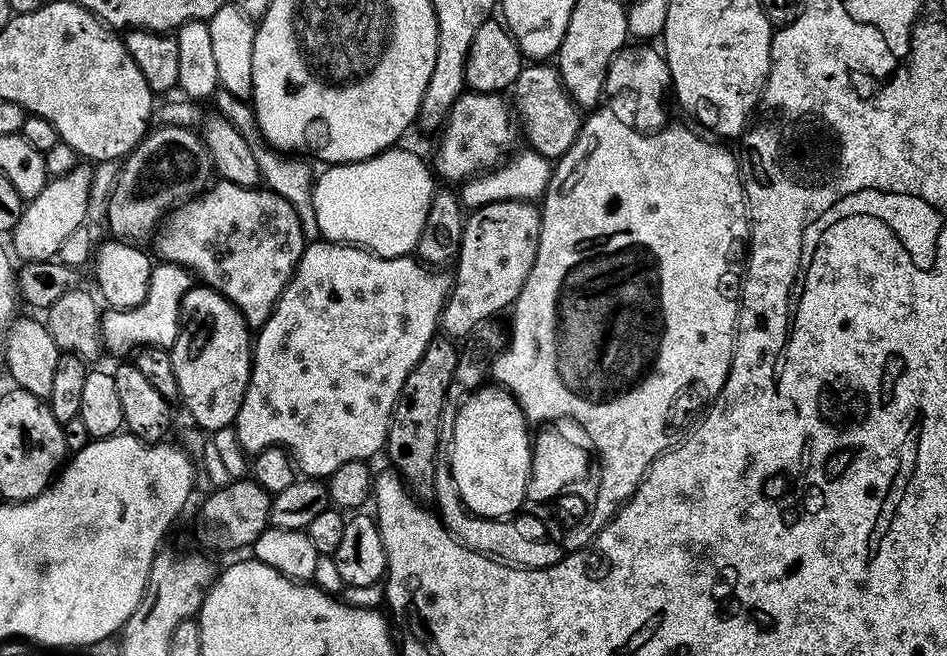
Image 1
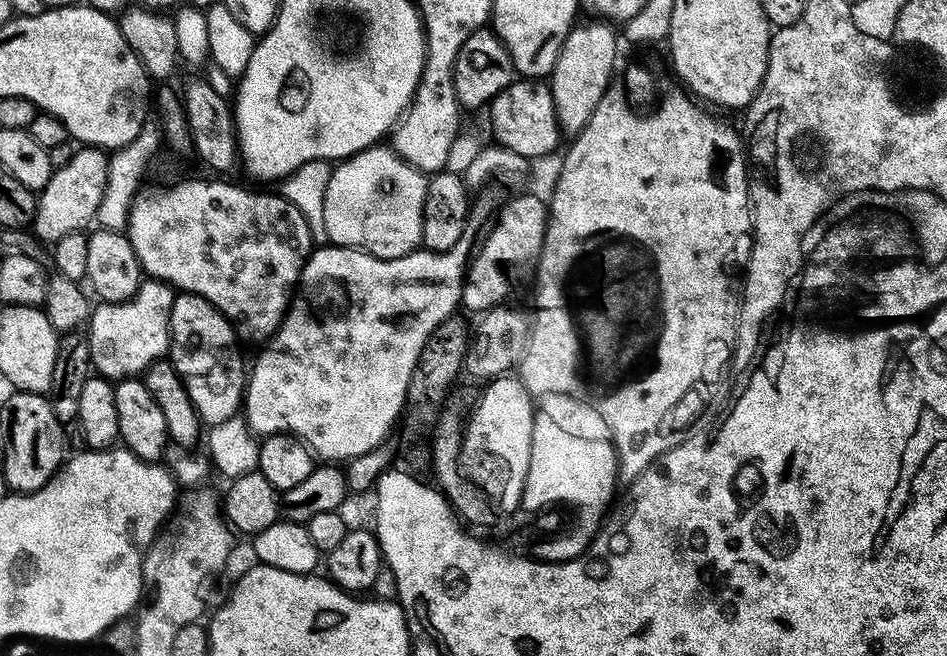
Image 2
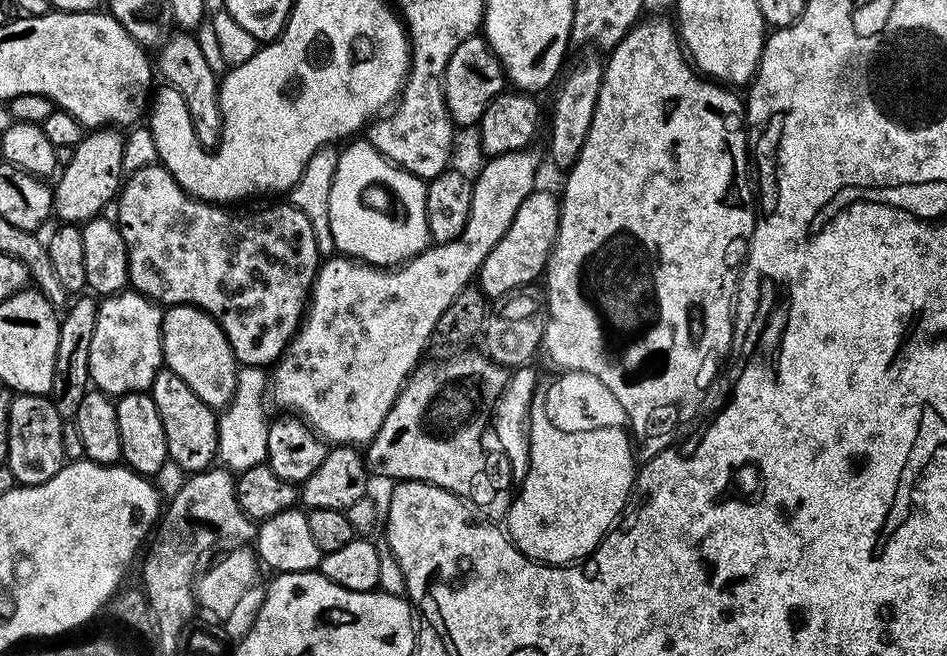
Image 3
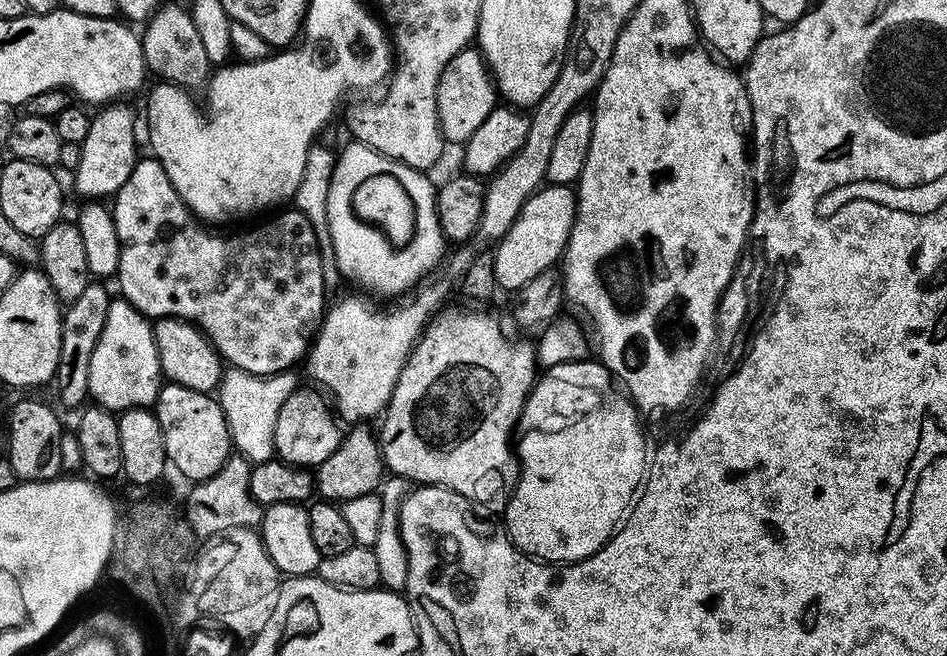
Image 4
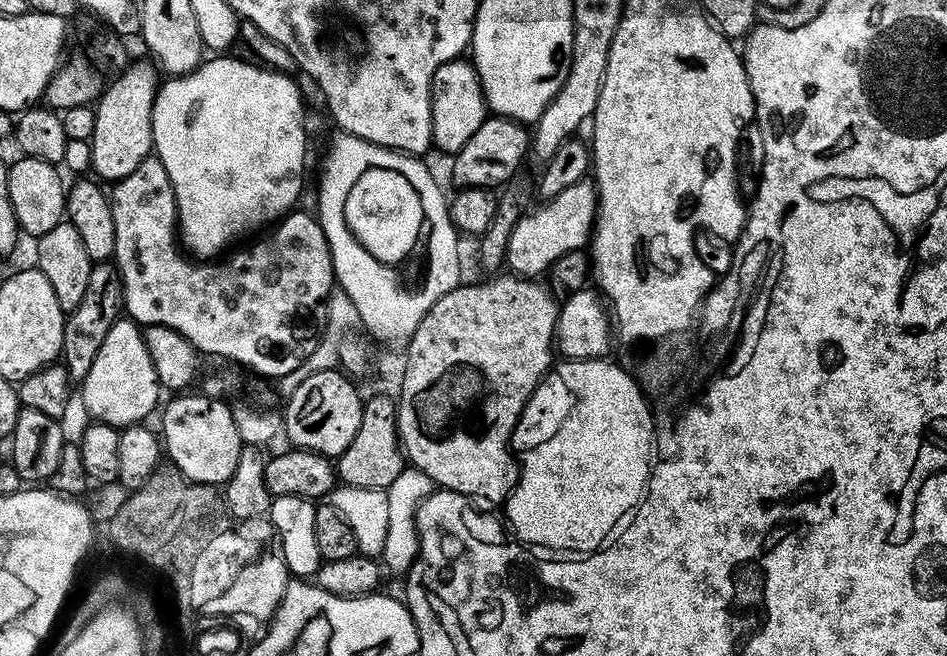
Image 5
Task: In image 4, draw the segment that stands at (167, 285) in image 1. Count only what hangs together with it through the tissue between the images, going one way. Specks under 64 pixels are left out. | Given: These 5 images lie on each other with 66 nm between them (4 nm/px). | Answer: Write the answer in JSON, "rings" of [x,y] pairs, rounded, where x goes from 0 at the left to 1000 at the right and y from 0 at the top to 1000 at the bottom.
{"rings":[[[122,454],[117,459],[106,518],[95,544],[93,602],[105,620],[114,622],[126,631],[135,622],[161,622],[164,617],[171,587],[171,569],[161,495],[162,489],[151,482],[141,466],[137,466],[135,457]]]}

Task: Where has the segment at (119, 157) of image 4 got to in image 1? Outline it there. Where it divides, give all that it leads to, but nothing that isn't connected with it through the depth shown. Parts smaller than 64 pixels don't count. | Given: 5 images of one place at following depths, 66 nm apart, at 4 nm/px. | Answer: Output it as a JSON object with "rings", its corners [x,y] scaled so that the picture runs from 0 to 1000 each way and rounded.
{"rings":[[[81,248],[80,258],[69,268],[52,273],[51,282],[25,313],[25,325],[11,355],[12,377],[22,398],[51,399],[62,386],[65,369],[78,351],[82,351],[92,332],[92,308],[95,302],[98,258],[92,248]]]}

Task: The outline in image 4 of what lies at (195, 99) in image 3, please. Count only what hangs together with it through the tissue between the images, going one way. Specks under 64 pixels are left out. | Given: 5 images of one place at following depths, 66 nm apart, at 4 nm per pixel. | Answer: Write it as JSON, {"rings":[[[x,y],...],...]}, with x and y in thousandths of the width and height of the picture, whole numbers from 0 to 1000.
{"rings":[[[170,5],[169,12],[155,30],[150,43],[152,69],[152,102],[170,123],[186,128],[189,134],[214,136],[222,120],[222,96],[213,70],[209,46],[203,32],[202,17],[186,6]]]}

